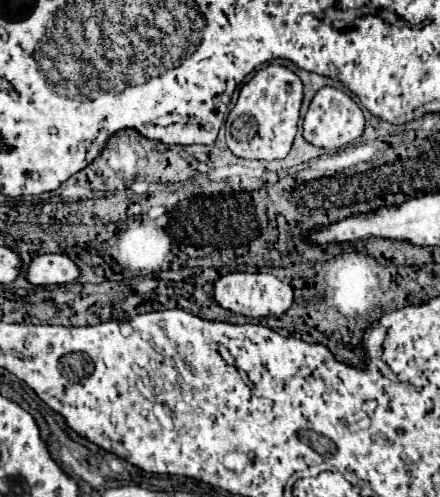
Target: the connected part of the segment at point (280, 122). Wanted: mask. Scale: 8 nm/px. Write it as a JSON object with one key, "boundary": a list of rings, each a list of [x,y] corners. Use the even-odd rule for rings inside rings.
{"boundary":[[[284,65],[262,67],[242,89],[226,119],[226,143],[236,157],[284,159],[292,147],[302,105],[302,81]]]}

